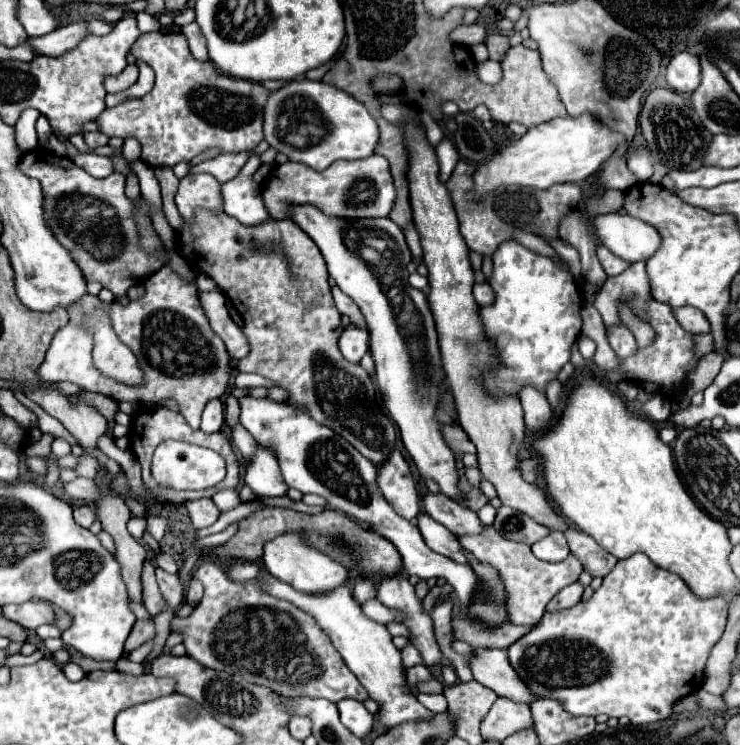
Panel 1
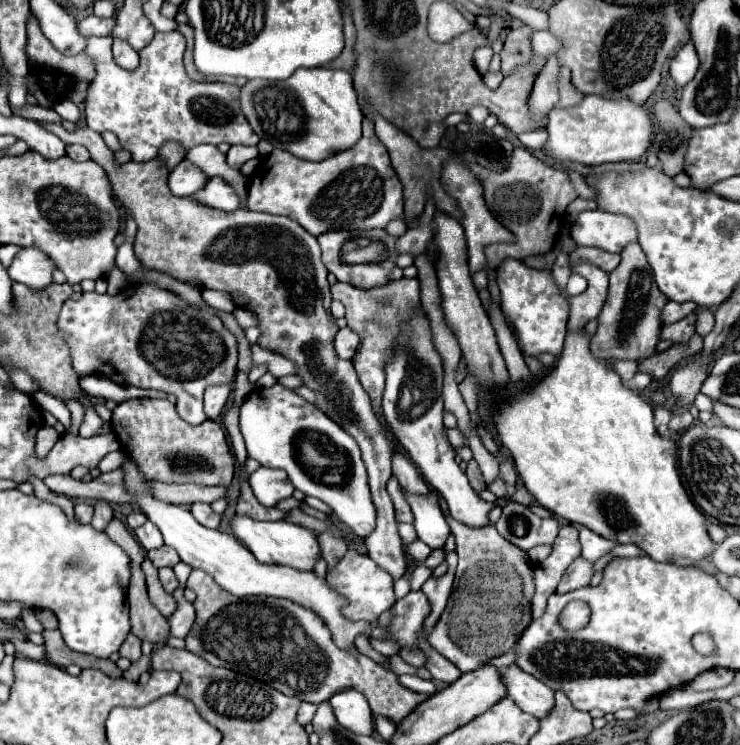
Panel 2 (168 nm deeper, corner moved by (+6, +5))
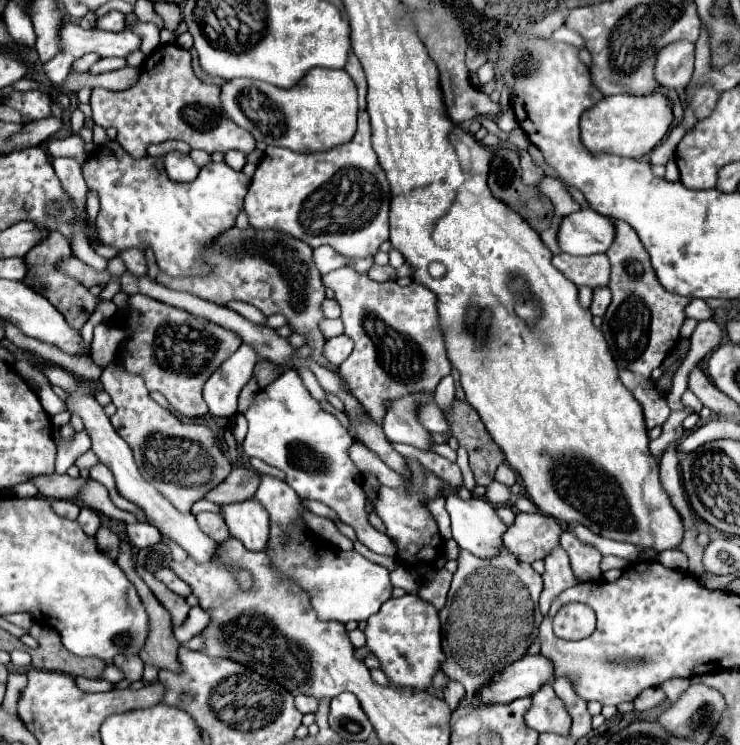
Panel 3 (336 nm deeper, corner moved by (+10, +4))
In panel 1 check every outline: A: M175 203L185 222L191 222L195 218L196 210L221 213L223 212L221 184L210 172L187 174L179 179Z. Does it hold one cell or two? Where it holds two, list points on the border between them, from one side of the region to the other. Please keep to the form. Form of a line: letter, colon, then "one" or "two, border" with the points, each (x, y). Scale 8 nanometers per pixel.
A: one

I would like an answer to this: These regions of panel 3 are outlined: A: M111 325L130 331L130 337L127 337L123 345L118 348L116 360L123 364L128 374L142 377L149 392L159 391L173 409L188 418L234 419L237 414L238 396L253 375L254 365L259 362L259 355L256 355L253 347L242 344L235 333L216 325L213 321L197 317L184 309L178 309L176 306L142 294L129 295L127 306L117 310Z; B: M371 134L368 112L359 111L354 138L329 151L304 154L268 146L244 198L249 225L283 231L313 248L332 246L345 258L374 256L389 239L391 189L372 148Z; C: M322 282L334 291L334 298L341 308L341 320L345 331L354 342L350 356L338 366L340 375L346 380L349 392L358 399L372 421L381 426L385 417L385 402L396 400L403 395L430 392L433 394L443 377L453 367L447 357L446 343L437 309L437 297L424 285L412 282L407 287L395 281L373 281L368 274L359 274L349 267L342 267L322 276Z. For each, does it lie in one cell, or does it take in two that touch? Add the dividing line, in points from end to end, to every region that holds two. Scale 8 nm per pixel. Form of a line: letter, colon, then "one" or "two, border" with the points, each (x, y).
A: two, border (243, 344), (219, 365), (202, 387), (202, 397), (208, 409), (208, 416)
B: one
C: one

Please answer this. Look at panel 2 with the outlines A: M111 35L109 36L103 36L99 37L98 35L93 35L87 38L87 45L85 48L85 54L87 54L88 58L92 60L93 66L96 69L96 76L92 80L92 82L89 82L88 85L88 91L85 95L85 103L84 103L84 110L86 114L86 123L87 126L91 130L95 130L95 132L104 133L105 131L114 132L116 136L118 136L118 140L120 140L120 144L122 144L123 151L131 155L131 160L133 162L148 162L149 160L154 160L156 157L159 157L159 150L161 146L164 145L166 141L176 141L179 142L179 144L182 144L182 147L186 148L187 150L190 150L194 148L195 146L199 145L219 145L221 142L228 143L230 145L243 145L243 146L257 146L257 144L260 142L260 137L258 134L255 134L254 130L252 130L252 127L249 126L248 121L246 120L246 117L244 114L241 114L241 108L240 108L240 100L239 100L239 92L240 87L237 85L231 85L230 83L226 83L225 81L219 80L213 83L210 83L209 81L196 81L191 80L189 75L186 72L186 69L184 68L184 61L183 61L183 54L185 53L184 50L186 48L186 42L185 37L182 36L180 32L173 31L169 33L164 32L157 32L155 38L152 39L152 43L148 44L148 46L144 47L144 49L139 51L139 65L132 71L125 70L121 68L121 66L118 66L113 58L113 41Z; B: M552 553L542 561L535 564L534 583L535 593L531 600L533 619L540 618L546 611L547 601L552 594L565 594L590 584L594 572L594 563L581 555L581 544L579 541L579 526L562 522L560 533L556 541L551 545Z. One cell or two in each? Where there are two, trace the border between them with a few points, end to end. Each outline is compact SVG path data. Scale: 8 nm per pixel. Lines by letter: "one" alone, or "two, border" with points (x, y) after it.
A: one
B: two, border (581, 555), (563, 572), (555, 589), (556, 592)

